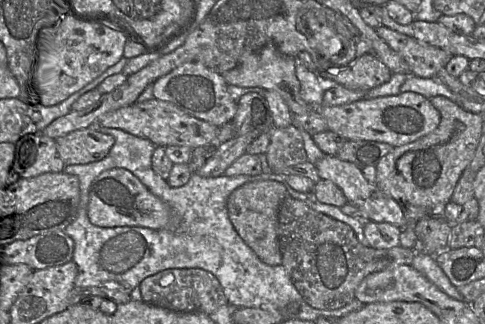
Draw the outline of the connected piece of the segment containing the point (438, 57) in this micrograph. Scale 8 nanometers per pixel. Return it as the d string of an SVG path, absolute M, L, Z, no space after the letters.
M384 25L376 31L389 47L407 62L409 73L414 76L435 79L452 57L441 48L424 44Z

